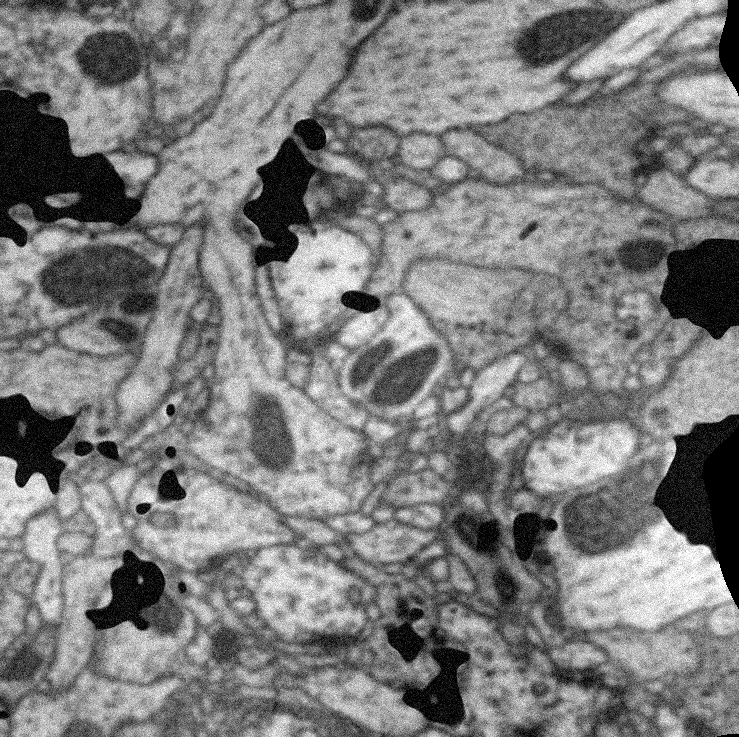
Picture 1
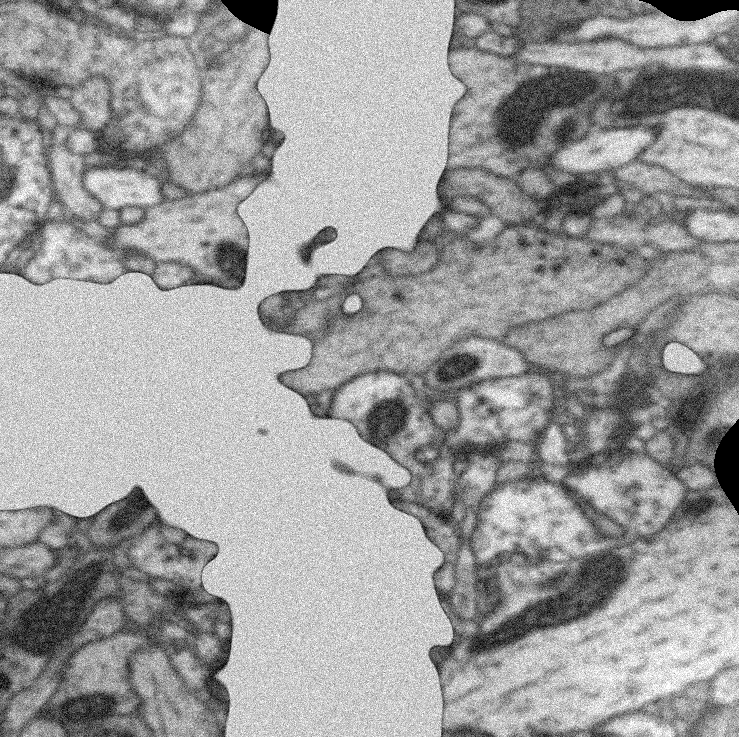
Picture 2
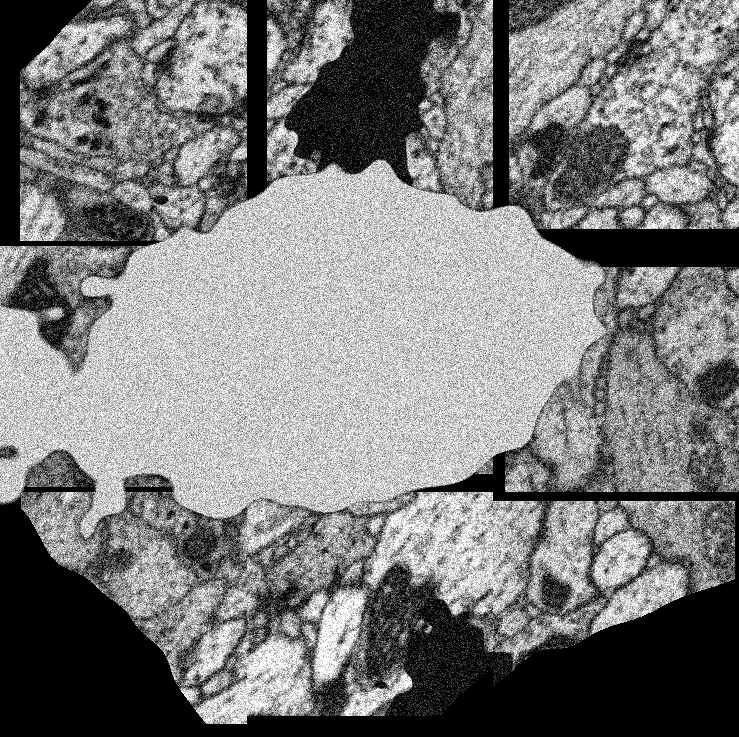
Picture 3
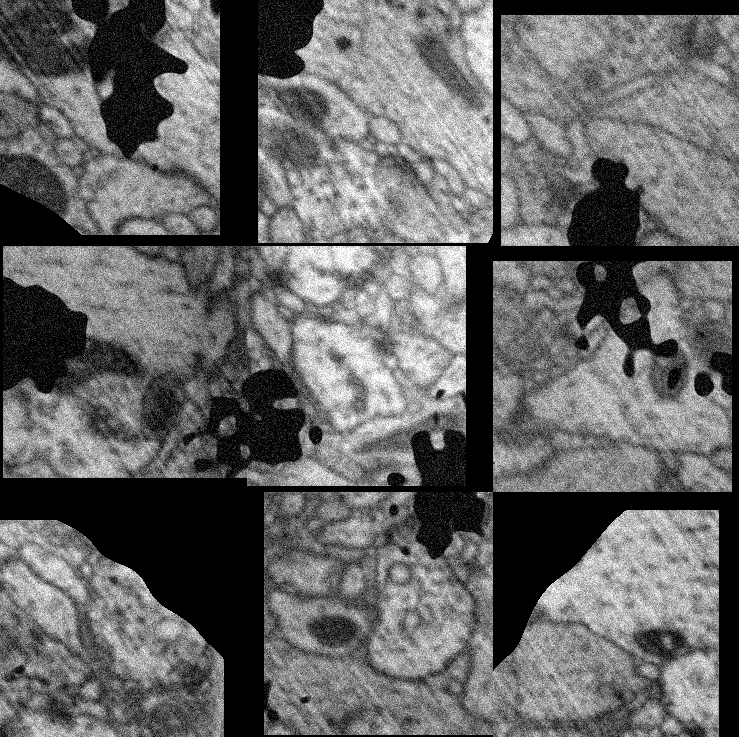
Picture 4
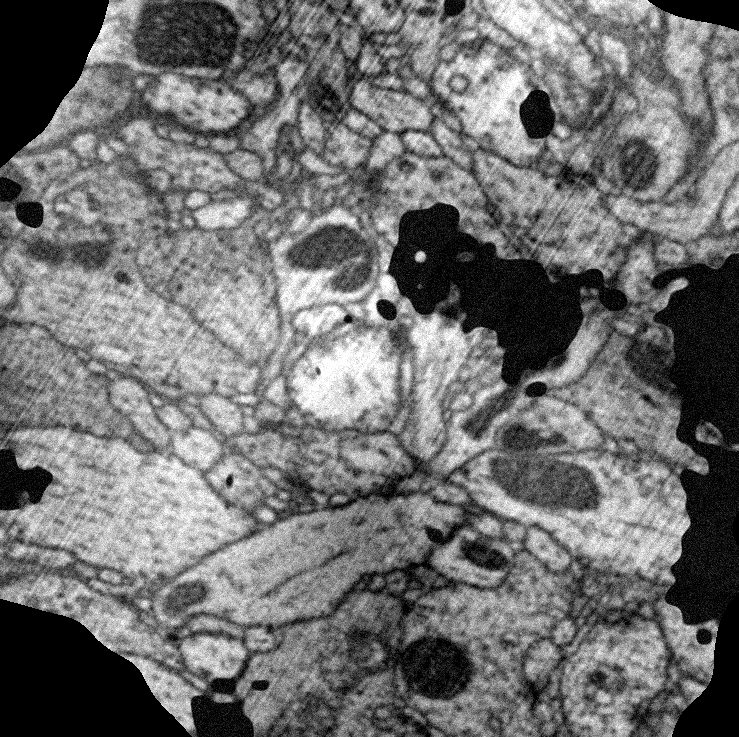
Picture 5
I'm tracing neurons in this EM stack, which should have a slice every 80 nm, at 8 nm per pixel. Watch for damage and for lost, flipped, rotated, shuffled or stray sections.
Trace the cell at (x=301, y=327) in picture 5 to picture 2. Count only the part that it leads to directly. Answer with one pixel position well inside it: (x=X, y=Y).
(x=378, y=420)

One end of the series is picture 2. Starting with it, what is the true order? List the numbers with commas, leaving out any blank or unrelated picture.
2, 4, 3, 1, 5

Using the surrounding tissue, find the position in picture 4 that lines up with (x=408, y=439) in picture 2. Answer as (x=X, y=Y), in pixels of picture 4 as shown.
(x=404, y=598)

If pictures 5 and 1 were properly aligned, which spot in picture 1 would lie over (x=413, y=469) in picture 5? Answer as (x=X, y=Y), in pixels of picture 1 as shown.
(x=219, y=229)

